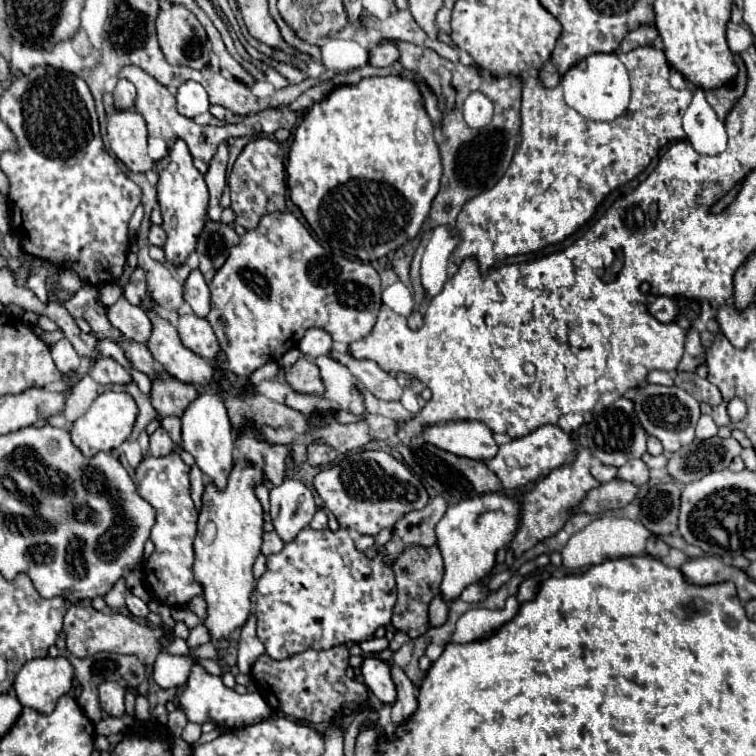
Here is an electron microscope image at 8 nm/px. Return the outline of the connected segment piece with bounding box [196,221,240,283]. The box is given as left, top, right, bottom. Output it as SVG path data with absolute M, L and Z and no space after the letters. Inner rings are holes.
M208 221L204 225L204 229L198 237L196 253L200 259L198 269L202 271L202 275L208 283L212 281L216 271L224 265L230 249L234 245L238 245L238 241L240 241L240 237L232 229L232 225L222 225L222 223L214 223L214 221Z

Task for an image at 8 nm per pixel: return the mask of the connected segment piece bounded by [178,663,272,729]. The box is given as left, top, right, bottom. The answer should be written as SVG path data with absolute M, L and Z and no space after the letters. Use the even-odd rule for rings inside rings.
M194 663L186 681L186 687L178 695L180 709L186 713L188 721L192 723L214 723L214 725L226 725L230 729L240 729L244 725L252 725L256 721L268 719L272 715L272 709L260 693L254 691L246 695L238 695L234 689L228 689L222 683L222 677L210 675L200 663Z

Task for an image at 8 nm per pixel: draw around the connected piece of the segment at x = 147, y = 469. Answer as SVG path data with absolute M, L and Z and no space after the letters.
M170 453L168 457L152 457L146 455L136 469L136 487L142 499L146 499L156 511L156 523L152 527L150 541L154 543L154 553L146 561L146 581L148 589L154 597L170 607L182 607L192 597L202 595L202 587L196 583L192 575L192 541L196 537L196 521L198 511L194 501L190 499L190 467L178 457L178 453Z

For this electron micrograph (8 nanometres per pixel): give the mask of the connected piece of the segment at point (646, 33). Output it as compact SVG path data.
M640 25L638 29L630 31L630 33L622 39L620 51L632 51L632 49L636 49L636 47L640 47L640 45L650 45L650 43L656 39L656 35L658 35L658 31L656 31L654 25Z

